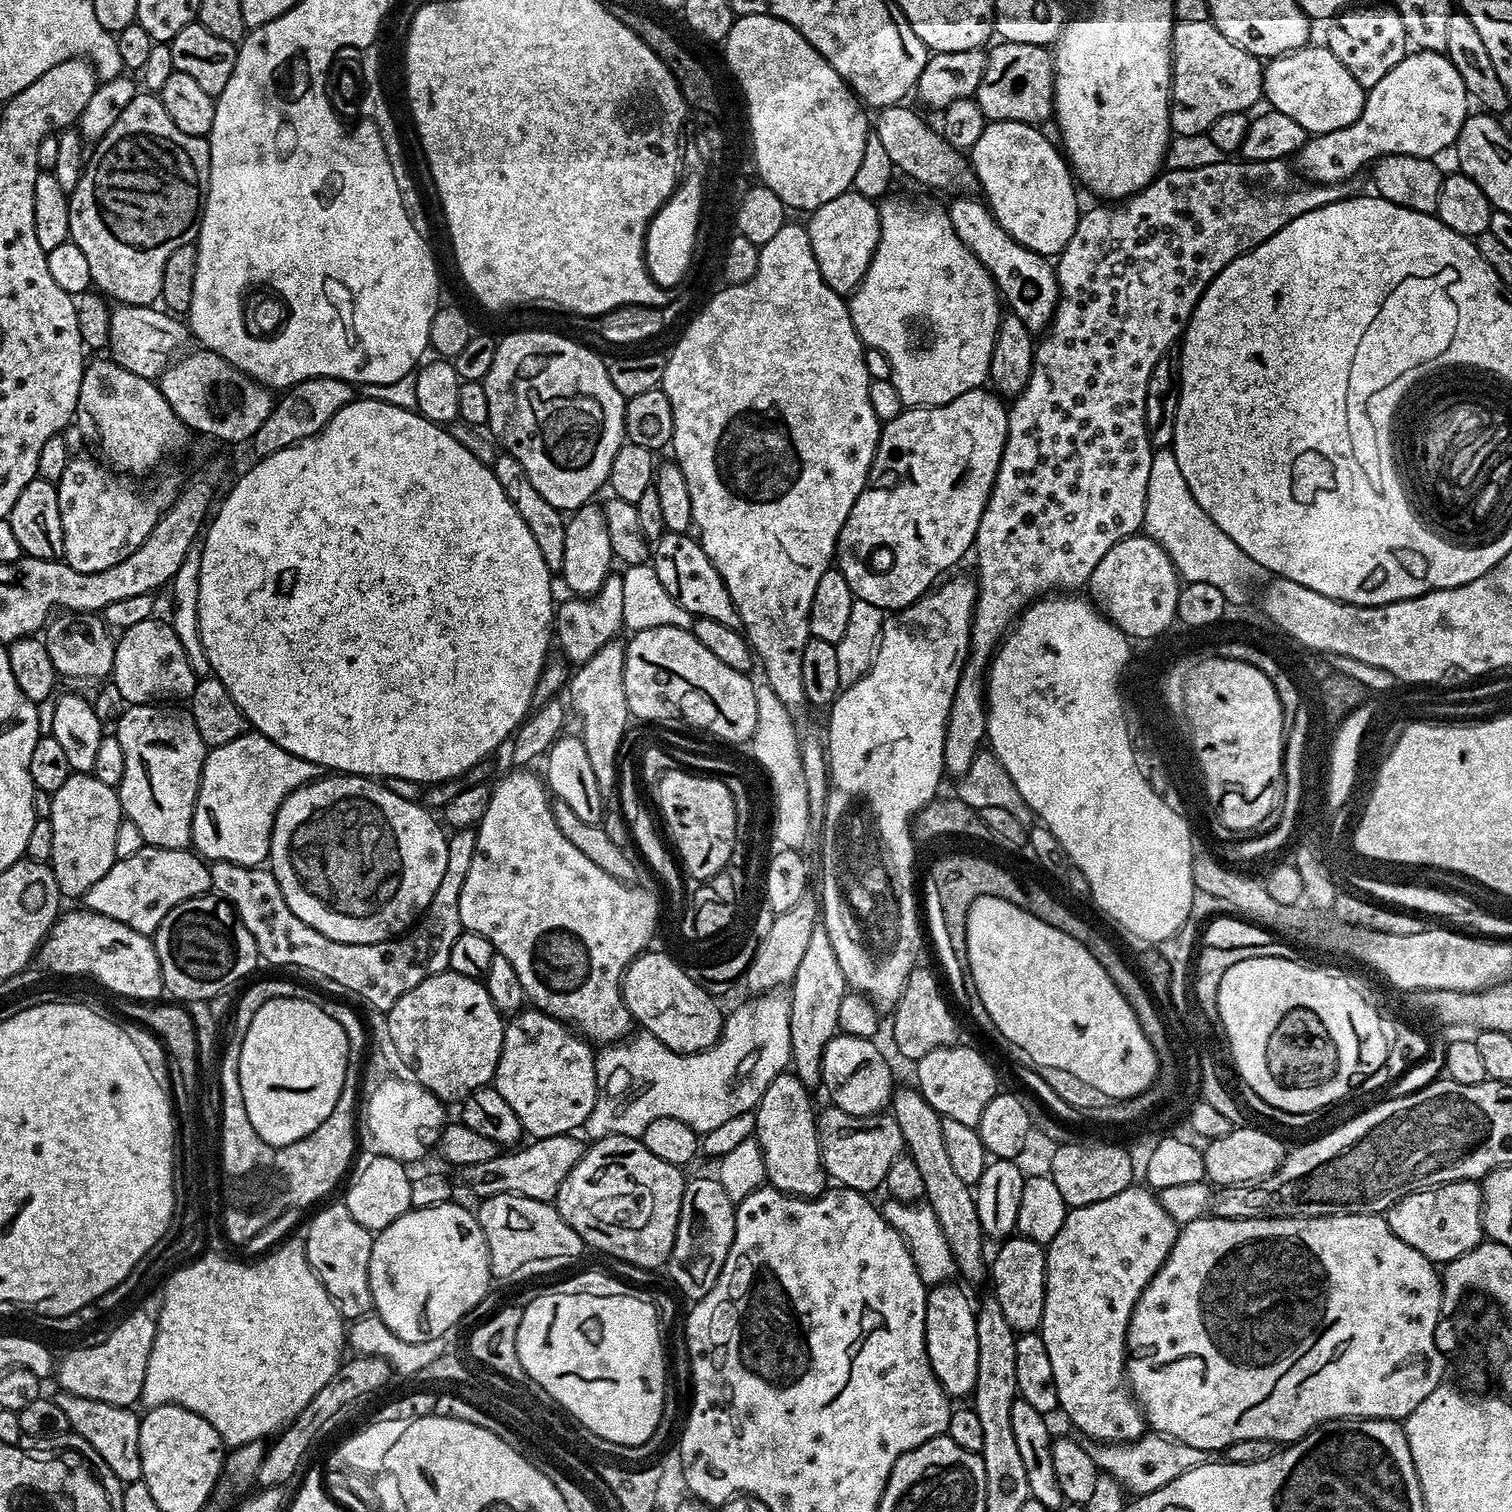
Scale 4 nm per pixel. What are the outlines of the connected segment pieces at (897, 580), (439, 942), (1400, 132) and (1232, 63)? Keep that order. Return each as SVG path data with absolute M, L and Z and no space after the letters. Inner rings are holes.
M984 386L966 390L966 394L958 394L954 402L942 406L904 408L889 424L883 425L876 456L868 469L868 483L862 494L858 494L836 539L834 564L846 578L855 599L883 610L905 608L929 591L947 568L954 567L967 552L969 555L1007 437L1005 401Z
M456 830L448 836L448 853L446 854L446 870L442 874L442 882L438 890L434 890L434 898L424 915L416 921L415 925L403 933L399 938L383 940L377 944L347 944L346 942L334 942L326 938L326 934L318 934L314 926L306 926L290 906L286 906L286 898L282 898L282 890L274 878L274 874L267 867L257 866L247 868L234 862L215 861L209 867L208 873L212 879L211 891L221 900L227 900L236 910L241 922L250 930L250 934L256 943L257 953L264 956L272 964L289 964L292 968L305 968L308 972L317 972L328 980L333 980L340 988L361 996L368 1004L377 1008L376 1012L386 1014L414 986L426 982L439 972L449 971L450 946L458 942L461 934L460 915L458 914L458 898L462 894L462 882L466 882L466 874L470 874L470 861L474 858L474 846L476 845L476 833L472 830Z
M1419 50L1409 51L1408 55L1402 58L1402 62L1398 62L1398 66L1394 66L1394 70L1390 70L1390 74L1386 74L1386 78L1382 78L1382 82L1378 82L1378 86L1367 89L1364 105L1362 106L1362 114L1358 114L1358 118L1354 122L1350 122L1350 126L1342 126L1342 130L1330 130L1313 135L1306 143L1304 143L1295 157L1294 164L1302 173L1304 179L1312 181L1314 184L1343 184L1351 181L1351 176L1356 176L1360 171L1371 165L1373 161L1382 156L1393 156L1394 154L1410 154L1411 156L1427 156L1429 158L1439 157L1439 152L1444 152L1455 145L1458 134L1464 125L1464 119L1470 115L1470 97L1466 90L1466 82L1462 82L1462 74L1458 74L1458 70L1454 70L1454 66L1448 60L1447 55L1438 52L1422 52Z
M1211 19L1206 22L1179 22L1172 30L1172 109L1170 110L1170 122L1175 135L1189 136L1190 134L1205 134L1210 126L1214 126L1214 122L1218 122L1218 118L1222 118L1222 114L1234 114L1235 112L1248 112L1256 103L1261 103L1264 94L1264 64L1261 57L1250 54L1246 50L1242 50L1242 46L1238 46L1234 42L1230 42L1230 38L1226 38L1226 34L1222 34L1222 30L1218 30Z

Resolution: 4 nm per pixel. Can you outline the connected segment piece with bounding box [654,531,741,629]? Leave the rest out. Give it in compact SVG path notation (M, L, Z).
M665 531L654 544L654 565L659 581L666 588L666 593L680 603L693 618L710 618L722 622L722 626L739 629L740 615L736 613L734 602L724 585L724 579L714 570L714 562L706 558L699 539L688 532Z

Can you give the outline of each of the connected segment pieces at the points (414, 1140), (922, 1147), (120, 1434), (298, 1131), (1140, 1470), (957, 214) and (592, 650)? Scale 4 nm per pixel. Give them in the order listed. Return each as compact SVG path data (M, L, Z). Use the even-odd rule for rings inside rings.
M385 1077L371 1090L366 1106L366 1126L380 1146L379 1153L405 1164L420 1159L443 1132L446 1123L443 1101L430 1094L421 1084L404 1081L401 1077Z
M915 1086L897 1087L890 1101L890 1114L894 1122L898 1122L898 1130L902 1130L904 1147L907 1155L918 1166L922 1174L924 1200L934 1210L938 1224L942 1226L942 1234L946 1234L946 1242L950 1245L950 1254L954 1254L957 1273L965 1276L972 1284L985 1283L986 1256L984 1260L984 1243L986 1237L982 1230L982 1222L978 1222L978 1206L973 1189L952 1167L944 1139L942 1139L942 1117L926 1102L926 1098Z
M57 1391L54 1399L65 1412L69 1429L86 1438L86 1442L90 1442L90 1446L94 1446L94 1450L102 1454L110 1470L114 1470L120 1480L125 1484L133 1484L135 1480L141 1479L142 1462L138 1450L140 1416L132 1413L131 1407L110 1406L110 1402L94 1402L94 1398L78 1398L78 1394L62 1391Z
M305 997L270 998L258 1007L242 1038L238 1062L238 1078L242 1086L242 1102L250 1118L250 1126L264 1144L288 1144L296 1136L304 1136L308 1128L317 1128L336 1109L336 1092L340 1092L340 1076L344 1076L344 1043L346 1030L318 1006L315 999Z
M1145 1434L1137 1440L1123 1442L1092 1442L1087 1445L1087 1450L1103 1475L1112 1476L1124 1490L1132 1491L1132 1494L1158 1490L1174 1478L1186 1474L1186 1470L1194 1470L1210 1460L1209 1453L1159 1434Z
M960 194L955 197L952 205L947 205L946 211L958 238L971 252L978 253L984 262L996 290L1000 293L1003 303L1010 307L1011 315L1022 318L1026 326L1034 334L1040 334L1052 322L1056 312L1056 303L1060 297L1060 287L1056 281L1056 270L1053 261L1046 256L1040 256L1034 250L1023 248L1016 243L1006 230L992 217L987 203L972 194ZM984 248L984 249L980 249Z
M609 574L606 582L593 596L583 598L567 598L555 605L554 608L554 640L560 643L564 651L563 659L569 665L579 666L594 658L606 642L617 639L624 628L622 614L622 582L620 574Z

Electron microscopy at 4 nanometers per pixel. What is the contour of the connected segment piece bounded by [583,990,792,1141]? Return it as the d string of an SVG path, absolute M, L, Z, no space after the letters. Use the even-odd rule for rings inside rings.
M773 990L753 995L752 1000L740 1004L732 1013L724 1016L724 1027L720 1037L701 1052L675 1052L658 1038L640 1030L629 1035L623 1042L601 1047L596 1052L596 1101L590 1118L584 1123L589 1141L603 1136L643 1137L646 1126L654 1118L678 1118L686 1122L698 1134L705 1134L718 1128L722 1122L738 1114L752 1112L759 1104L766 1086L774 1082L779 1072L789 1067L792 1059L790 1046L790 996L787 991Z

